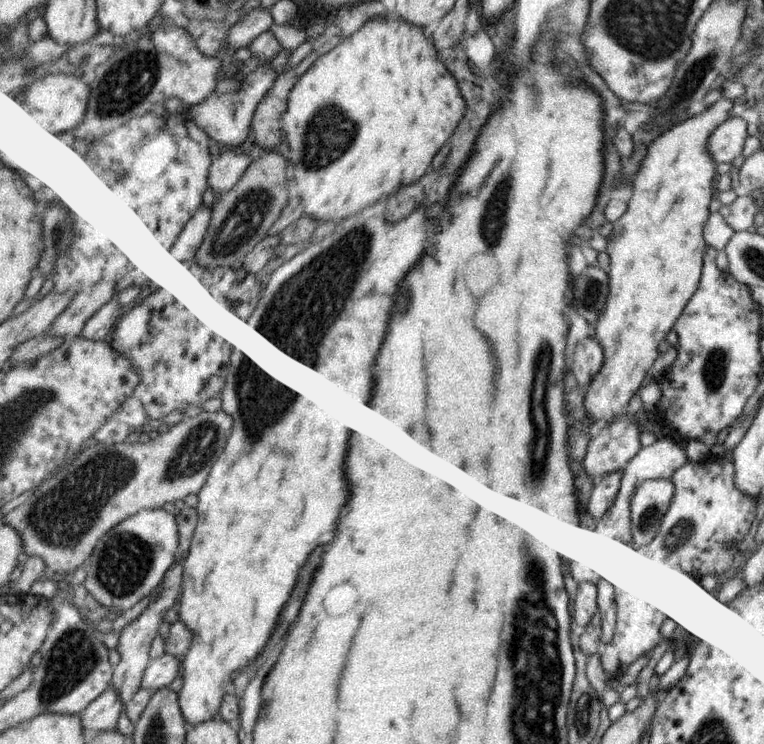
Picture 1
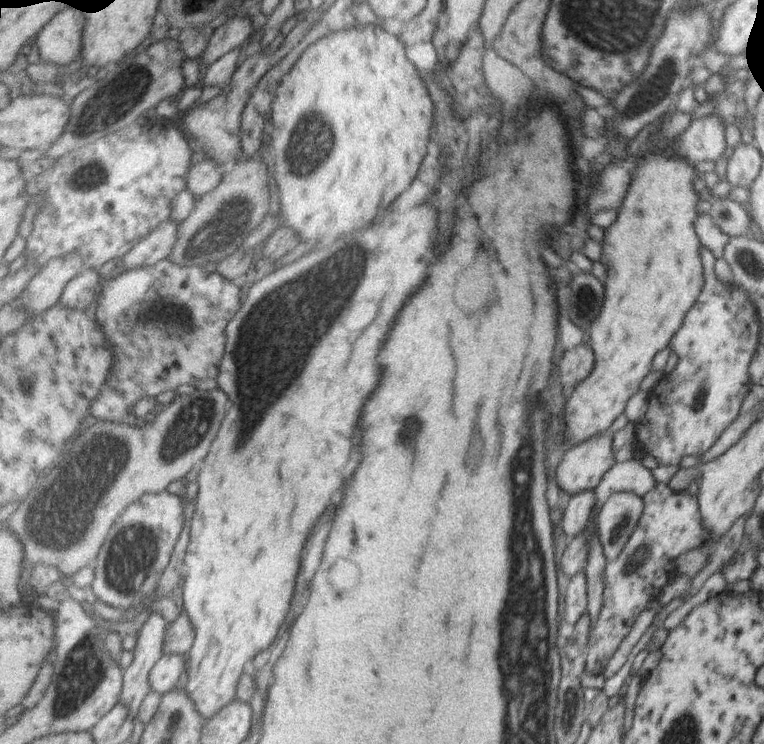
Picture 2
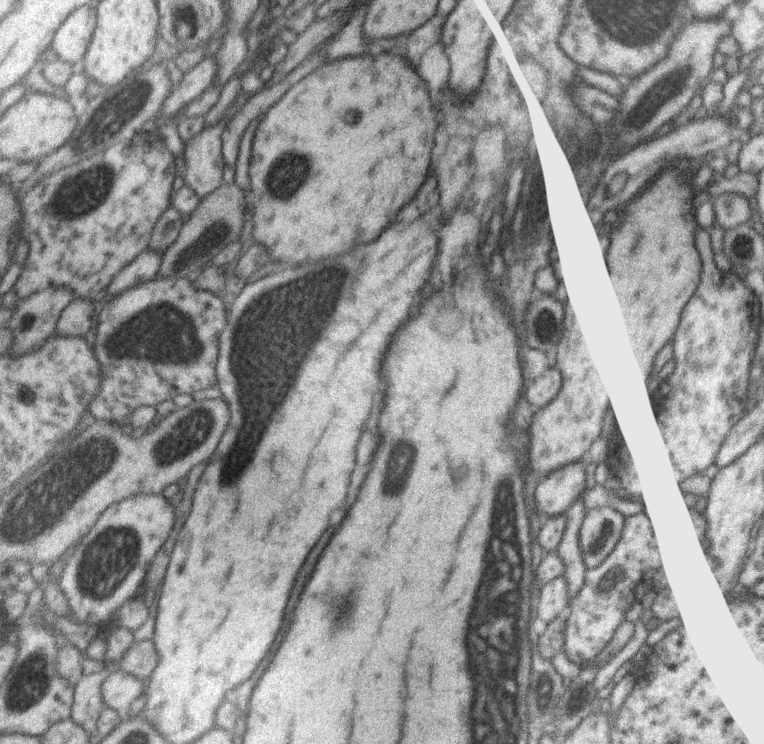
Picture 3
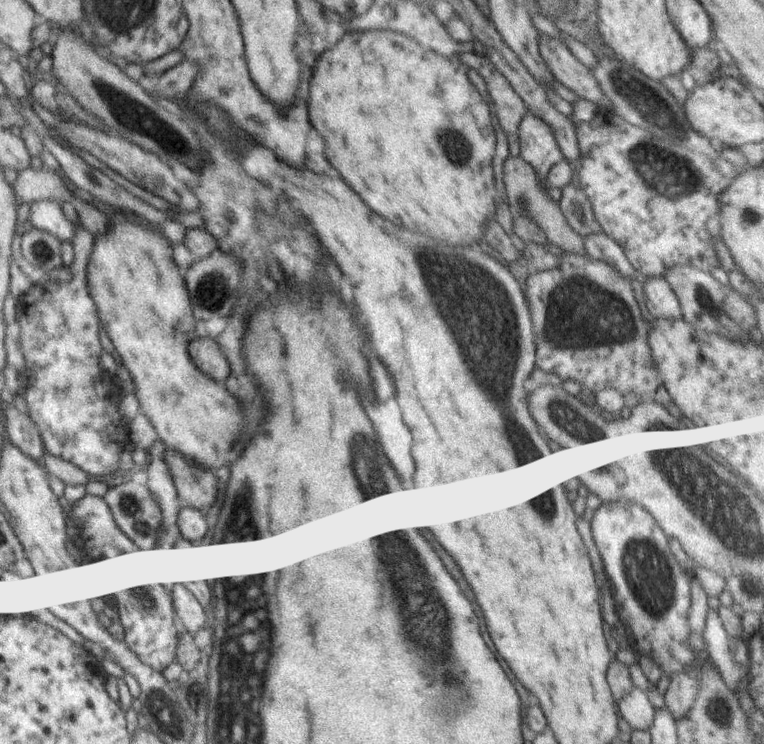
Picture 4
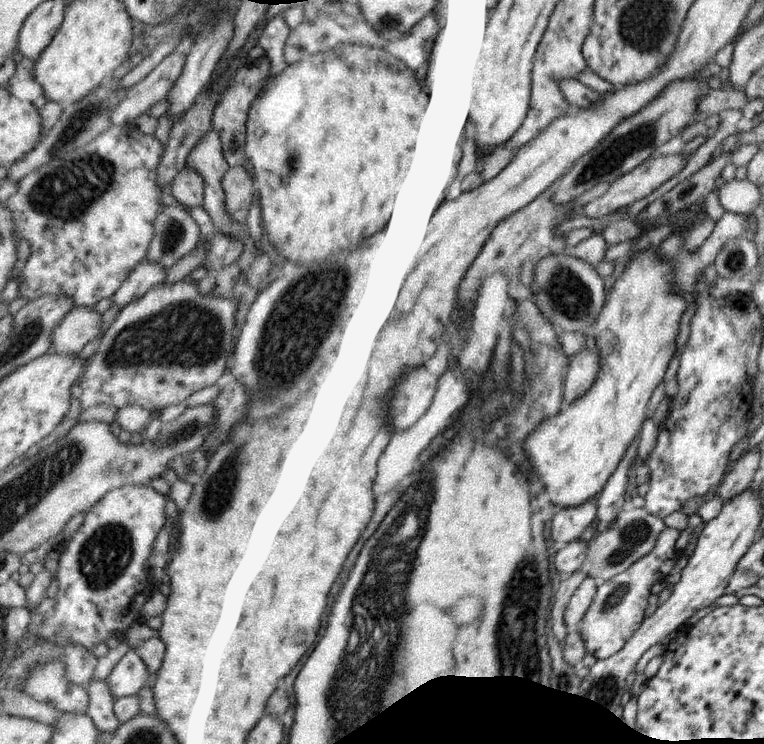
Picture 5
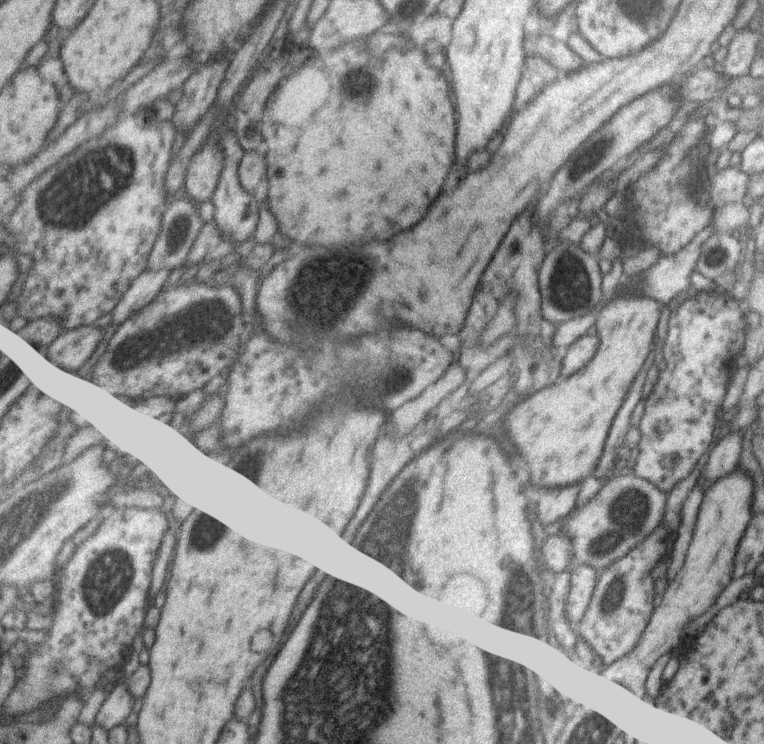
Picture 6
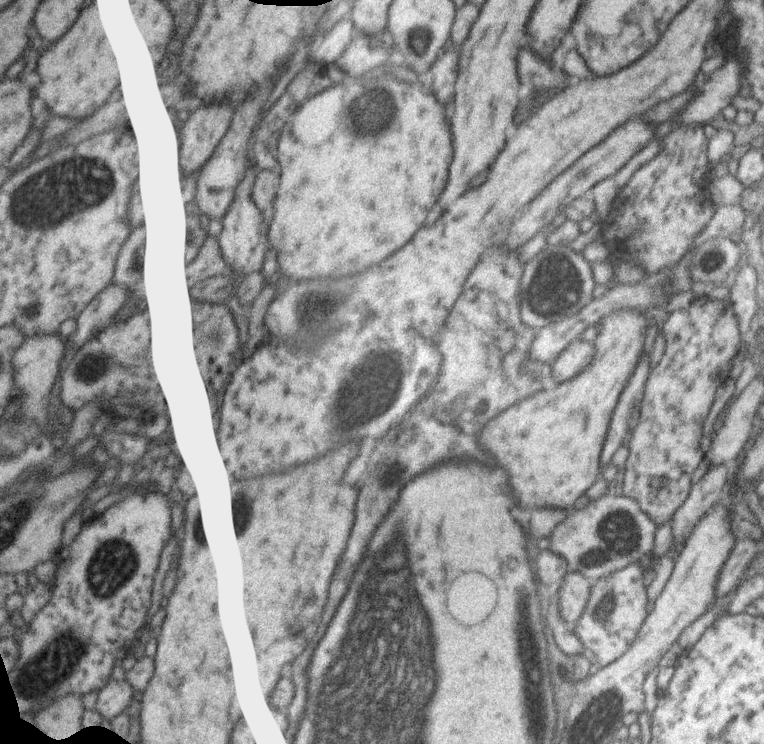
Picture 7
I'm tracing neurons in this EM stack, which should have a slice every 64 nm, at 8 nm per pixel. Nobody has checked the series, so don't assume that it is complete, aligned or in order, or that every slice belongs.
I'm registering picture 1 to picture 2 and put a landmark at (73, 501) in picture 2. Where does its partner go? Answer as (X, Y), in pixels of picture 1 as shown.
(67, 504)

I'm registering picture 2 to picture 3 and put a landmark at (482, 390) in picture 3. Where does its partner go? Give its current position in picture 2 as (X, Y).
(504, 362)

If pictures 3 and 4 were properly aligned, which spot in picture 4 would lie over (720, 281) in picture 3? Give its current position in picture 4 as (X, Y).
(57, 283)

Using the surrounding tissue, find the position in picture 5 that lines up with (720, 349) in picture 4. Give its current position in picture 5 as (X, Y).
(20, 371)

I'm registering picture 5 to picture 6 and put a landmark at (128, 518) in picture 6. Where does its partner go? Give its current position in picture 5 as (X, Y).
(128, 496)

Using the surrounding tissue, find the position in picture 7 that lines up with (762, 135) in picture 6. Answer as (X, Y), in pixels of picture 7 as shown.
(757, 146)

